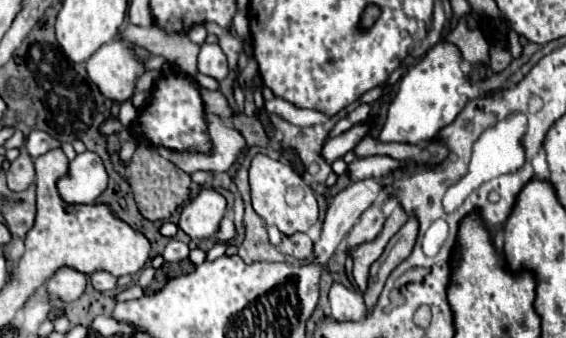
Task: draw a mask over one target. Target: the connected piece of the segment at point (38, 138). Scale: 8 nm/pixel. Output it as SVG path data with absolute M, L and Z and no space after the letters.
M31 131L31 135L25 141L25 149L33 159L37 159L39 155L43 155L55 147L61 147L61 143L57 139L51 139L51 135L47 135L45 131Z

